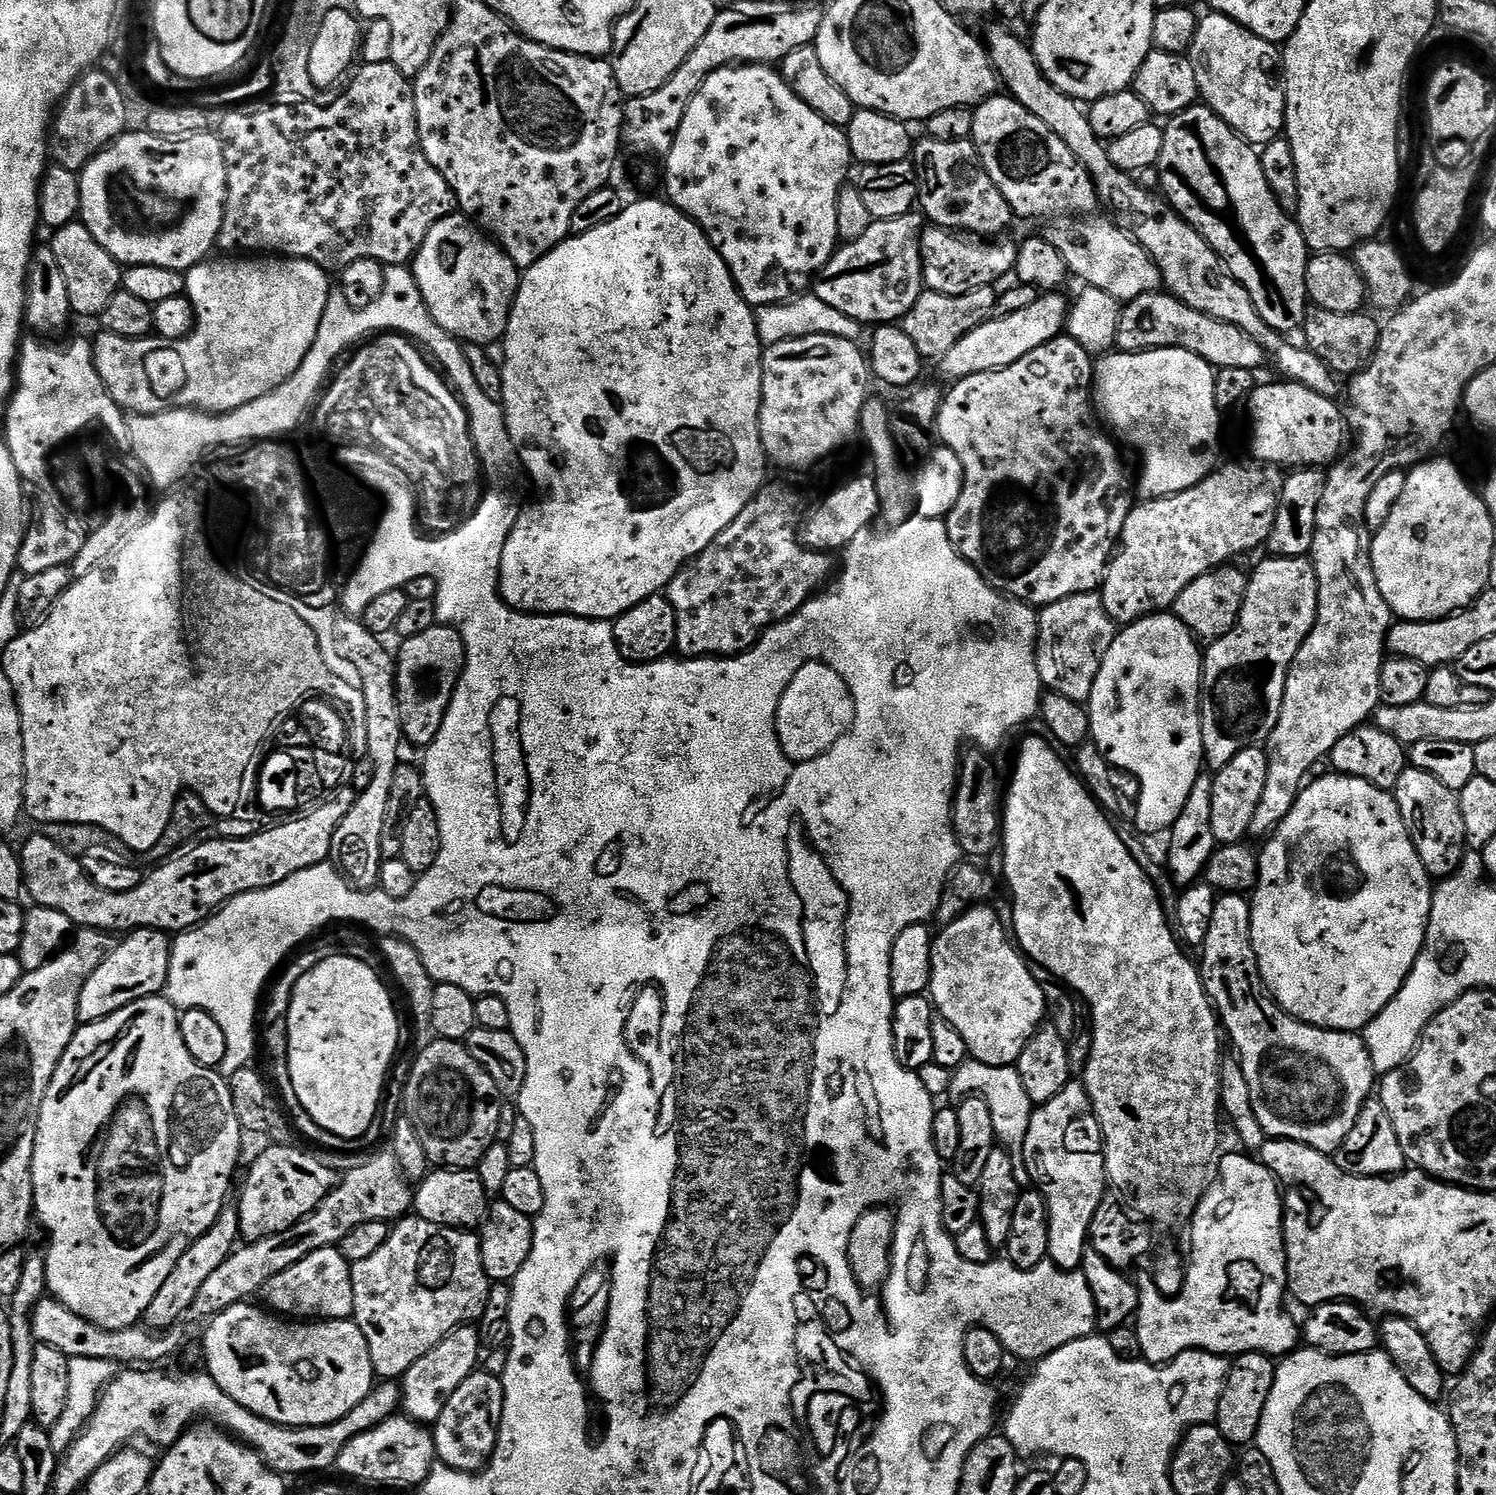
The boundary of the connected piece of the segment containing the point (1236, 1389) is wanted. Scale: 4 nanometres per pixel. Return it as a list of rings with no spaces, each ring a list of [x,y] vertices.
[[[1244,1352],[1231,1361],[1214,1421],[1217,1430],[1228,1439],[1229,1444],[1248,1446],[1255,1441],[1258,1426],[1262,1422],[1262,1410],[1266,1410],[1266,1398],[1270,1398],[1270,1390],[1274,1386],[1276,1365],[1273,1357],[1261,1352]]]

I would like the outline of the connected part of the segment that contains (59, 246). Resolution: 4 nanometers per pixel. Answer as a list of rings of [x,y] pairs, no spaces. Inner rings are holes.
[[[73,222],[55,229],[51,236],[50,247],[58,262],[58,270],[62,270],[62,278],[66,278],[66,291],[70,294],[73,313],[77,317],[99,318],[102,310],[106,310],[106,305],[110,303],[110,298],[121,291],[122,265],[102,246],[98,246],[82,222]]]

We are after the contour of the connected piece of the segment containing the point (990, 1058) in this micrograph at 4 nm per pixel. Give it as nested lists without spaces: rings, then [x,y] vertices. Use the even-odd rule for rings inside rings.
[[[973,906],[957,920],[951,920],[939,929],[940,936],[938,932],[932,941],[932,977],[928,983],[928,992],[933,1009],[942,1019],[950,1022],[958,1034],[962,1034],[962,1042],[966,1042],[971,1059],[986,1066],[1011,1068],[1030,1038],[1045,1023],[1044,989],[1041,981],[1032,977],[1033,969],[1029,961],[1018,951],[1009,933],[1008,936],[1004,933],[1004,924],[999,914],[992,908],[984,907]]]

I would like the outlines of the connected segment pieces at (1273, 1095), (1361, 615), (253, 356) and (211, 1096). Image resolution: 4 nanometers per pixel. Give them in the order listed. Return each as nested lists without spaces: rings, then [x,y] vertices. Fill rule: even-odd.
[[[1217,895],[1214,918],[1210,918],[1210,930],[1199,952],[1200,981],[1215,1007],[1227,1039],[1229,1036],[1236,1047],[1234,1056],[1246,1078],[1250,1106],[1253,1107],[1254,1118],[1258,1120],[1265,1137],[1302,1142],[1325,1154],[1335,1153],[1346,1134],[1350,1134],[1354,1118],[1358,1118],[1362,1106],[1374,1092],[1374,1073],[1363,1035],[1315,1028],[1287,1016],[1276,1005],[1260,980],[1256,955],[1252,949],[1252,905],[1243,895]]]
[[[1356,456],[1352,464],[1345,468],[1333,467],[1327,481],[1324,497],[1318,506],[1316,533],[1310,559],[1318,578],[1318,606],[1316,621],[1310,634],[1302,642],[1294,662],[1288,668],[1288,677],[1282,698],[1282,710],[1278,722],[1268,735],[1266,751],[1268,769],[1266,770],[1266,790],[1262,790],[1262,802],[1250,818],[1248,836],[1267,837],[1276,831],[1290,814],[1300,789],[1305,787],[1304,775],[1331,753],[1333,746],[1350,730],[1359,728],[1375,713],[1380,704],[1378,678],[1380,667],[1386,659],[1388,630],[1394,623],[1394,613],[1382,598],[1376,585],[1376,575],[1372,569],[1372,537],[1367,524],[1364,523],[1366,498],[1370,498],[1373,477],[1377,475],[1376,460],[1372,456]]]
[[[209,258],[188,269],[184,278],[184,290],[188,301],[192,303],[192,315],[194,323],[192,331],[183,340],[161,340],[159,338],[145,338],[143,340],[124,340],[121,336],[115,336],[109,332],[100,334],[96,344],[91,345],[92,358],[96,362],[96,369],[111,394],[112,400],[125,413],[137,416],[153,416],[159,412],[171,412],[173,408],[190,408],[197,412],[209,414],[223,414],[233,412],[266,394],[270,394],[284,381],[289,380],[302,366],[306,354],[312,349],[312,342],[318,332],[318,326],[322,320],[322,314],[328,305],[329,296],[333,295],[334,288],[328,285],[329,273],[309,260],[297,260],[295,258]]]
[[[160,994],[130,1002],[105,1020],[80,1024],[54,1070],[54,1078],[42,1098],[40,1117],[36,1123],[32,1155],[34,1216],[46,1233],[48,1292],[96,1328],[113,1332],[139,1325],[150,1302],[154,1302],[154,1294],[158,1294],[158,1290],[162,1290],[162,1282],[170,1278],[170,1270],[174,1270],[178,1258],[182,1258],[188,1247],[202,1234],[206,1234],[210,1226],[214,1226],[220,1211],[226,1207],[227,1200],[224,1199],[232,1188],[232,1175],[240,1160],[242,1129],[234,1114],[228,1080],[220,1077],[220,1074],[217,1069],[198,1066],[198,1062],[190,1058],[190,1052],[182,1042],[178,1010]]]

